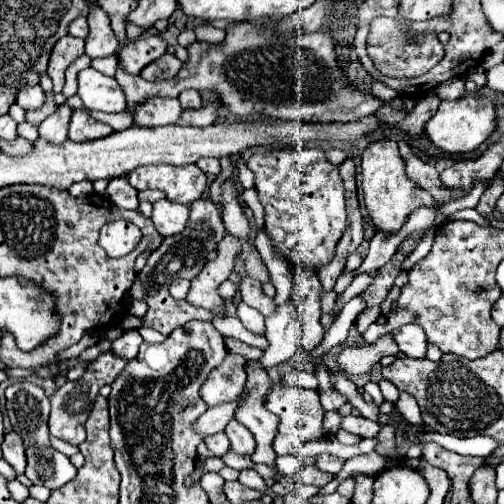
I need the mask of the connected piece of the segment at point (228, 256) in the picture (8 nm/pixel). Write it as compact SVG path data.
M225 235L217 245L217 259L207 261L201 273L191 281L187 301L195 307L205 307L211 311L221 309L221 297L217 293L219 285L229 279L237 251L241 251L241 241L235 235Z

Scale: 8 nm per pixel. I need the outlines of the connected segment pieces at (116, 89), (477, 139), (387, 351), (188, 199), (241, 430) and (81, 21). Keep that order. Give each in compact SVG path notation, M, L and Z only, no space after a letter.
M87 67L79 71L77 83L77 95L81 97L85 109L95 109L103 113L121 113L125 109L125 95L113 77Z
M463 97L455 101L441 101L437 113L427 121L425 135L443 153L467 153L477 149L495 129L495 109L489 99Z
M381 335L375 343L367 345L365 349L343 349L337 357L339 367L347 371L351 377L359 377L363 373L369 373L369 369L381 361L385 355L397 355L397 343L393 343L393 335Z
M145 165L129 175L129 183L137 189L161 189L169 201L191 205L201 199L207 189L207 175L197 165Z
M231 419L229 425L225 427L225 433L231 441L231 449L243 455L251 455L255 451L255 443L253 443L253 435L249 435L249 431L245 431L245 427L241 427L241 423L237 423L237 419Z
M85 17L75 19L75 21L69 25L69 33L71 33L71 35L75 35L75 37L85 39L85 37L89 35L89 23L87 23L87 19L85 19Z

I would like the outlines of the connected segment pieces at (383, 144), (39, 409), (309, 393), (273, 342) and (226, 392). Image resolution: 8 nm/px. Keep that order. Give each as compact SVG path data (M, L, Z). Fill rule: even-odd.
M393 139L385 141L375 141L369 143L361 155L361 187L365 193L365 205L369 209L369 215L373 223L385 231L385 233L395 233L403 227L407 215L421 207L421 205L435 205L433 197L427 191L421 191L411 179L405 175L405 163L399 155L397 143Z
M17 381L17 383L7 387L5 395L7 395L7 413L9 413L13 429L17 431L17 425L25 425L21 429L21 435L25 439L25 449L27 449L27 471L25 471L25 475L31 479L31 483L45 485L47 489L59 489L65 483L73 481L77 477L77 469L71 465L69 457L61 455L59 451L55 451L49 445L47 421L49 421L51 405L49 405L45 391L31 381Z
M281 383L273 385L269 399L265 399L265 409L275 413L279 417L279 429L273 439L273 451L277 455L295 453L301 445L307 441L319 441L323 433L323 417L325 409L319 403L319 393L315 389L303 389L303 387L283 387Z
M293 299L279 305L275 315L265 319L269 349L259 359L263 367L275 367L289 361L301 349L301 321Z
M227 353L225 361L211 371L211 375L201 387L201 399L207 403L207 407L229 403L243 391L245 385L243 363L245 359L241 355Z

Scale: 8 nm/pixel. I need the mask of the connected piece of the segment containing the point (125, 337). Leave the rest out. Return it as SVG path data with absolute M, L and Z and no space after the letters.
M125 331L119 339L113 341L111 351L117 353L117 357L133 359L133 357L137 357L137 351L139 351L141 343L143 343L143 337L139 335L139 331Z

